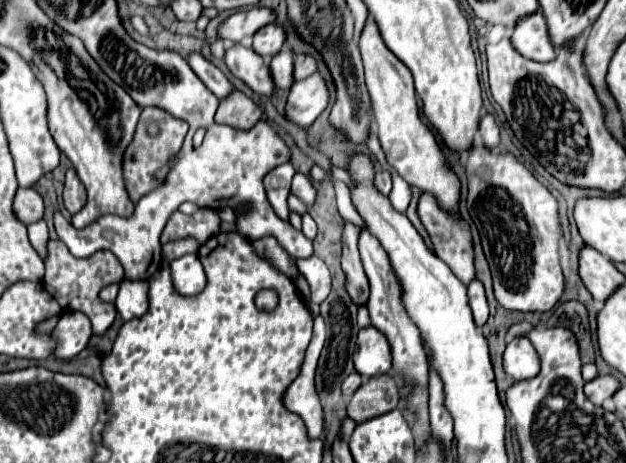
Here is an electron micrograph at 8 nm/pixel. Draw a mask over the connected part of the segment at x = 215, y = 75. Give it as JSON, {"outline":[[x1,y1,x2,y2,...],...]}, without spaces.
{"outline":[[189,53,187,63,189,63,189,67,197,73,197,77,199,77,219,99,223,99,225,95,229,95,229,93,235,89,235,87,229,83,229,79,227,79,209,59,205,59,201,53]]}

